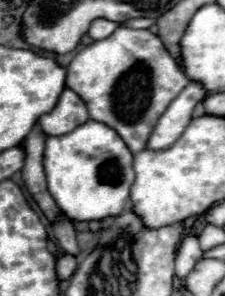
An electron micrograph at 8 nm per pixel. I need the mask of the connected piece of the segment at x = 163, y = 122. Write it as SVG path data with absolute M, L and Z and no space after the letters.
M190 81L186 89L168 105L164 115L158 119L150 139L148 139L148 149L150 151L166 151L176 143L176 139L184 133L188 123L192 121L192 109L198 101L206 97L206 91L200 83Z

